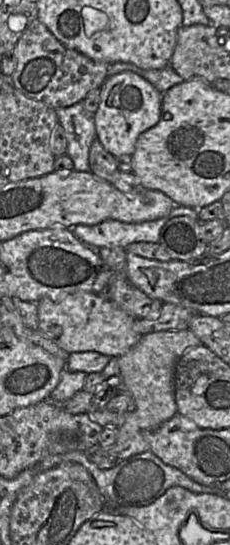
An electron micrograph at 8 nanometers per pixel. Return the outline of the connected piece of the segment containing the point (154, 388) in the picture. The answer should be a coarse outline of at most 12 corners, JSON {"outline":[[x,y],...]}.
{"outline":[[190,330],[141,335],[118,357],[134,410],[104,449],[150,451],[177,414],[175,365],[202,344]]}

